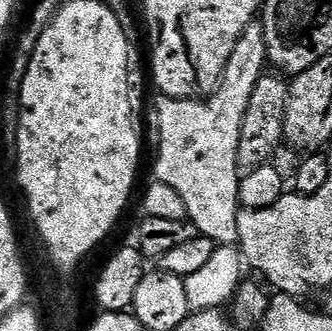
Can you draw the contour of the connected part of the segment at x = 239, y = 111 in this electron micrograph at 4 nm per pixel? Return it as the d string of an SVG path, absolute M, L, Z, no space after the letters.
M252 21L241 33L233 53L225 65L223 79L212 95L202 99L171 99L159 95L155 103L155 123L159 126L159 152L155 155L154 178L160 183L170 185L185 201L187 219L193 224L198 234L209 237L216 245L234 247L238 244L237 217L239 206L239 181L241 168L237 161L237 141L241 141L241 121L245 121L245 109L249 109L249 97L253 94L253 85L265 73L268 66L265 49L265 33L262 22Z

